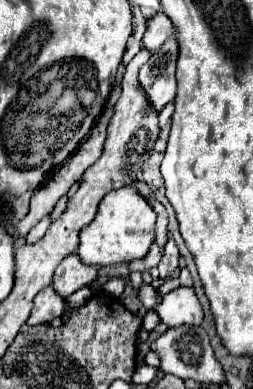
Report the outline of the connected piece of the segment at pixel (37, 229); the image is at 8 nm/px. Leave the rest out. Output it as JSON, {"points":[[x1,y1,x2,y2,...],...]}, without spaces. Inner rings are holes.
{"points":[[50,216,43,218,37,225,35,225,26,236,27,243,34,243,40,240,50,227]]}

